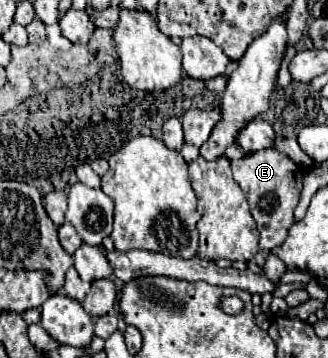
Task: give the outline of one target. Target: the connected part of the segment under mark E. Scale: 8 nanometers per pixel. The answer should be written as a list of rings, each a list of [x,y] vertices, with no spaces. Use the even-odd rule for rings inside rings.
[[[265,148],[259,152],[247,154],[239,160],[233,160],[231,168],[233,168],[233,176],[239,182],[241,190],[247,192],[251,214],[261,232],[259,246],[265,250],[281,246],[287,238],[289,226],[293,224],[293,210],[297,206],[299,192],[301,192],[303,168],[297,166],[287,154],[275,148]]]

